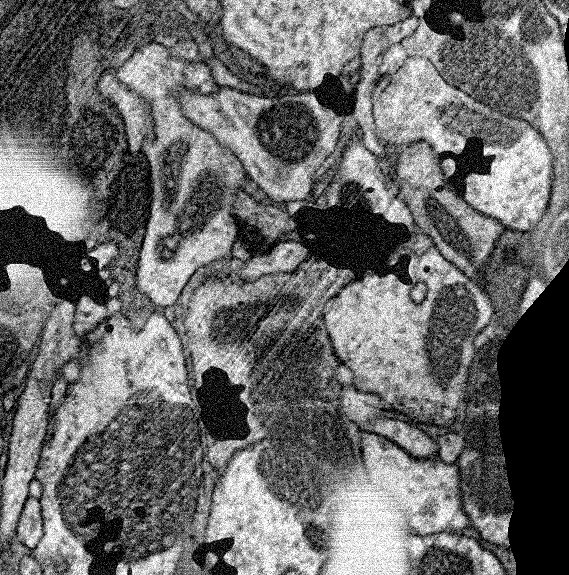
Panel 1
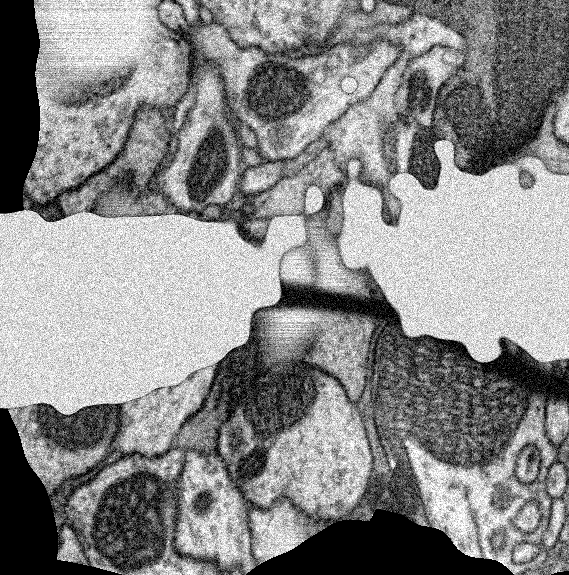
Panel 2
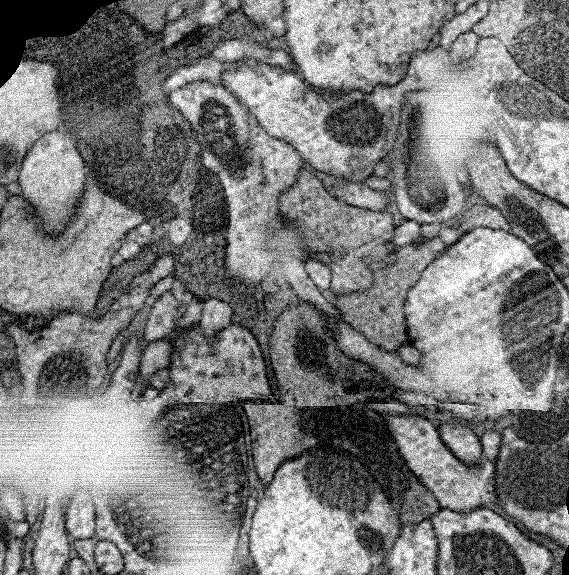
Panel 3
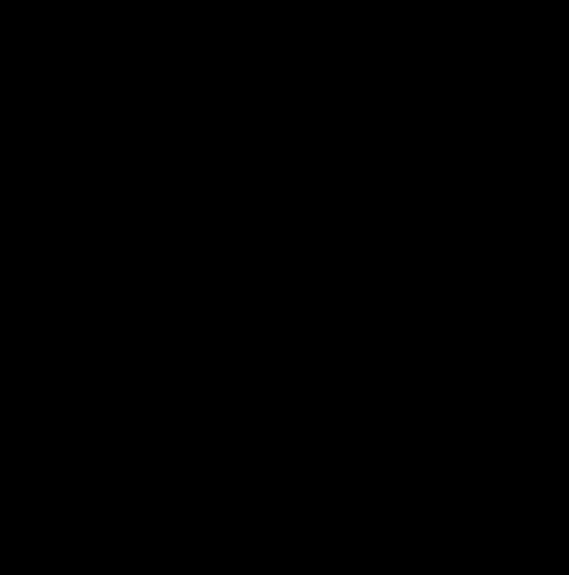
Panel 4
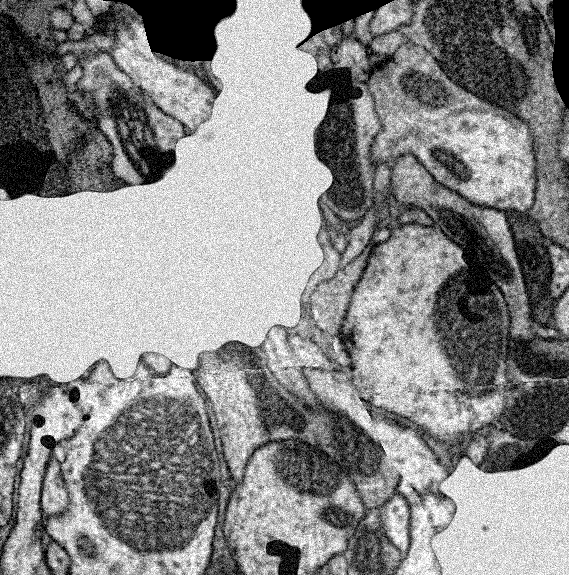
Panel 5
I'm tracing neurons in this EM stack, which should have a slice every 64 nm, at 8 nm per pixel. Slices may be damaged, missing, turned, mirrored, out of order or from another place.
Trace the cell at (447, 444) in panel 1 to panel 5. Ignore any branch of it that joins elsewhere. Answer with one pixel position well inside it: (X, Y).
(475, 453)

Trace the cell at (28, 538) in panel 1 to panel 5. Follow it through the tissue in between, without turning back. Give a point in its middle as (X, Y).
(54, 498)

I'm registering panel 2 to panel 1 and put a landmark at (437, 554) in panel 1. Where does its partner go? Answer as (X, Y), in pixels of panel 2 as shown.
(133, 482)

